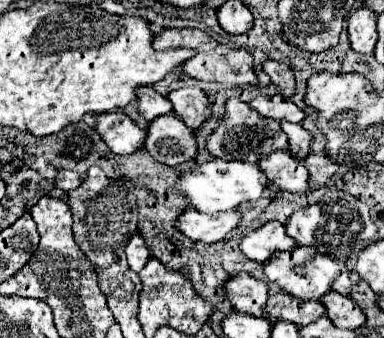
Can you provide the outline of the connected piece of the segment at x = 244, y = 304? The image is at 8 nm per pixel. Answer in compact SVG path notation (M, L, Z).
M240 272L230 276L226 282L226 298L230 298L230 304L234 310L264 318L264 304L268 300L268 286L262 280L256 280L254 276Z

